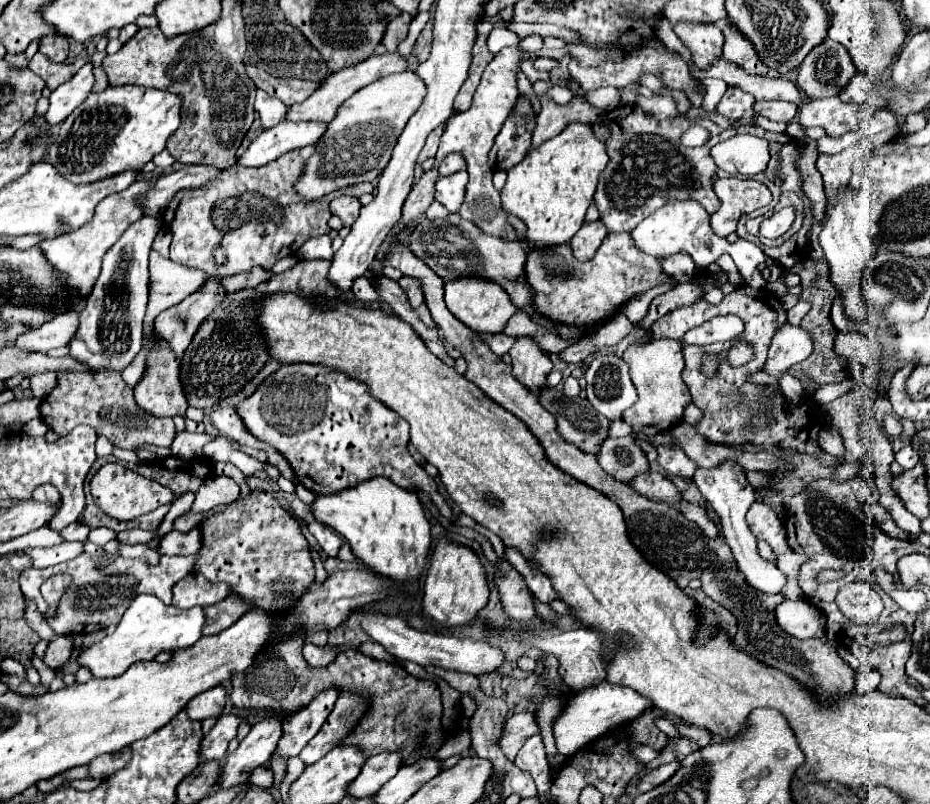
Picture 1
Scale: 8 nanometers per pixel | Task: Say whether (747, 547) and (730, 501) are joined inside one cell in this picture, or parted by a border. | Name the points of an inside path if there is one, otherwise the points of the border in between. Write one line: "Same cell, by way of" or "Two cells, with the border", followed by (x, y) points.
Same cell, by way of (735, 519)

